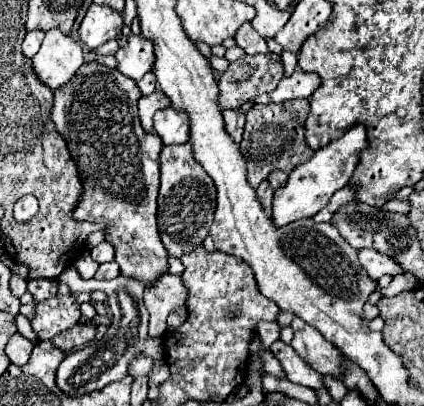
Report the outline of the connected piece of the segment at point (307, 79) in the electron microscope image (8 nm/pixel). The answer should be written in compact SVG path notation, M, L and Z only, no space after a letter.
M295 69L291 77L283 77L275 91L263 93L253 99L253 103L285 103L291 99L309 99L311 93L321 85L321 79L315 73L305 73L301 69Z

